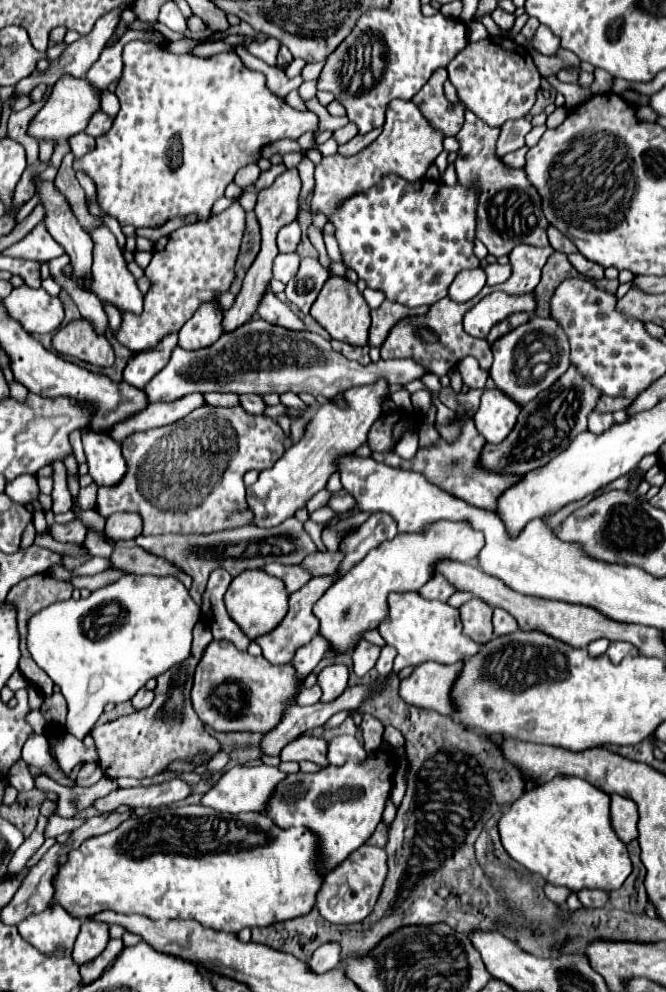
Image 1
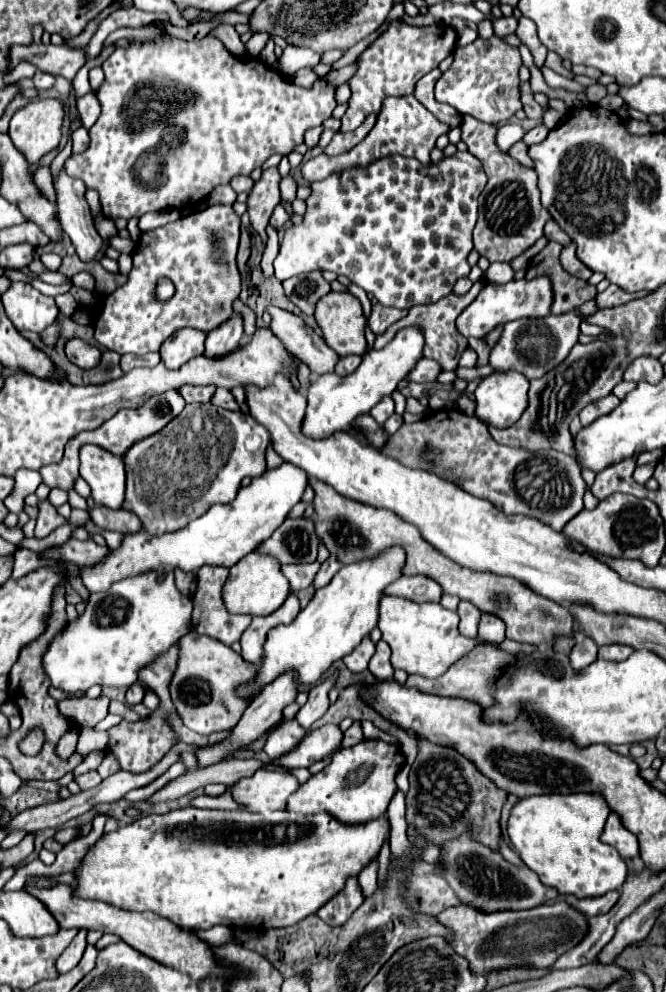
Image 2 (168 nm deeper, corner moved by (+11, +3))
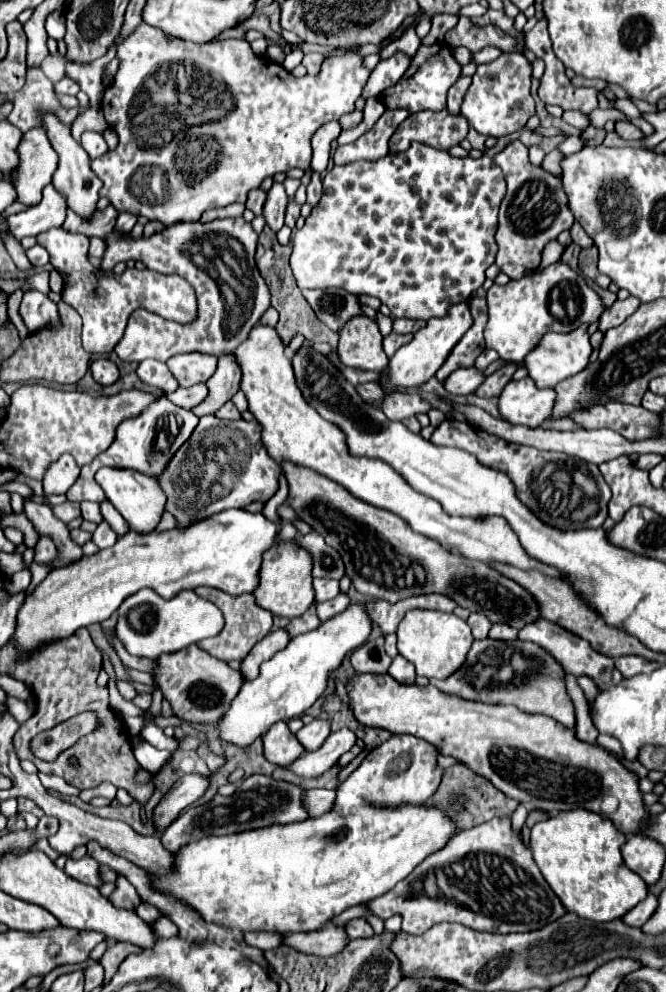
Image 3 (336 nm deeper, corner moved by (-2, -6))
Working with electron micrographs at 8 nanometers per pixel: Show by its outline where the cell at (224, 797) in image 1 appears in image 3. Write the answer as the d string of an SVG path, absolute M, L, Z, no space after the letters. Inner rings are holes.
M309 789L305 791L305 807L309 809L311 817L319 817L333 809L335 803L335 791L327 789Z

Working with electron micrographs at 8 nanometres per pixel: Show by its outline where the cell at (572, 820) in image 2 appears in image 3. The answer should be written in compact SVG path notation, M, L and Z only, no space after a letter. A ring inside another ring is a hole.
M573 809L573 811L561 811L547 821L537 823L531 829L531 851L537 867L541 869L545 881L551 885L555 895L561 899L563 907L569 913L577 913L583 919L593 919L597 923L607 923L615 919L623 919L625 913L629 913L637 903L641 903L647 897L647 883L633 871L629 871L621 857L621 847L625 845L627 837L609 823L609 819L601 819L601 815L587 811L587 809Z

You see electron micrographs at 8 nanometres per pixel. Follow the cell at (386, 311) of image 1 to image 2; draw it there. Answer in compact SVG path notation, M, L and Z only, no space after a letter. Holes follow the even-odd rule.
M374 304L370 318L368 318L368 328L378 336L382 334L388 326L392 326L394 322L398 322L400 318L404 318L408 314L408 310L398 310L398 308L386 308L382 304Z

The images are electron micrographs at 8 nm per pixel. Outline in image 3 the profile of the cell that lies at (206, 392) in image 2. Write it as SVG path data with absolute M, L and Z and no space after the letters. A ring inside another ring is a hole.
M197 383L197 385L187 387L187 389L181 389L181 387L179 387L177 391L167 393L165 397L167 397L169 401L173 401L175 405L183 407L183 409L191 409L191 407L199 405L199 403L205 399L205 395L207 395L205 383Z

